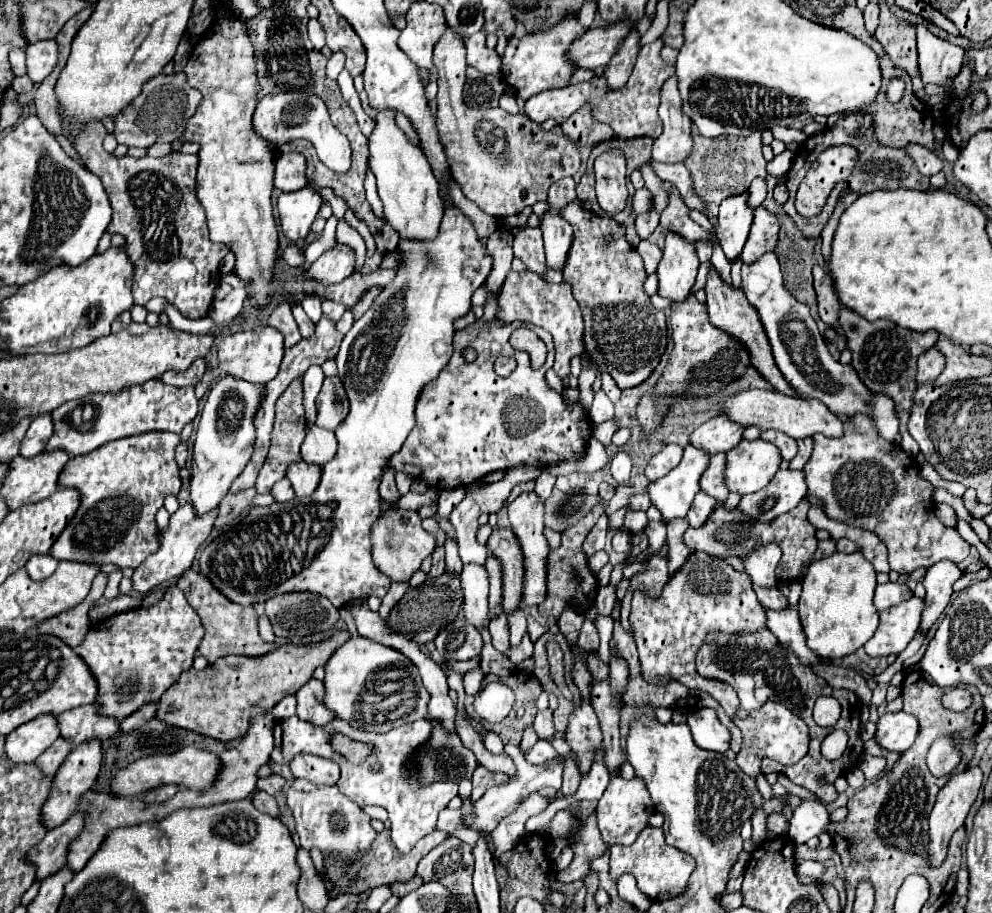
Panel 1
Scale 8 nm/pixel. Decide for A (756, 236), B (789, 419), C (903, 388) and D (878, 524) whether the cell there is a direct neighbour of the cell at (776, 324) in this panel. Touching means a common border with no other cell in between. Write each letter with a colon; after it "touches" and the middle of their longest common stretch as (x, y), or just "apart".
A: touches (758, 257)
B: touches (819, 401)
C: touches (881, 394)
D: touches (875, 428)

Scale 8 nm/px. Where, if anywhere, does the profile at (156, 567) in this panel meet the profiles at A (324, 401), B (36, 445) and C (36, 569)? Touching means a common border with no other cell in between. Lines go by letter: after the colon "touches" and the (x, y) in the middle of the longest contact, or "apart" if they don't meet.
A: apart
B: apart
C: apart

